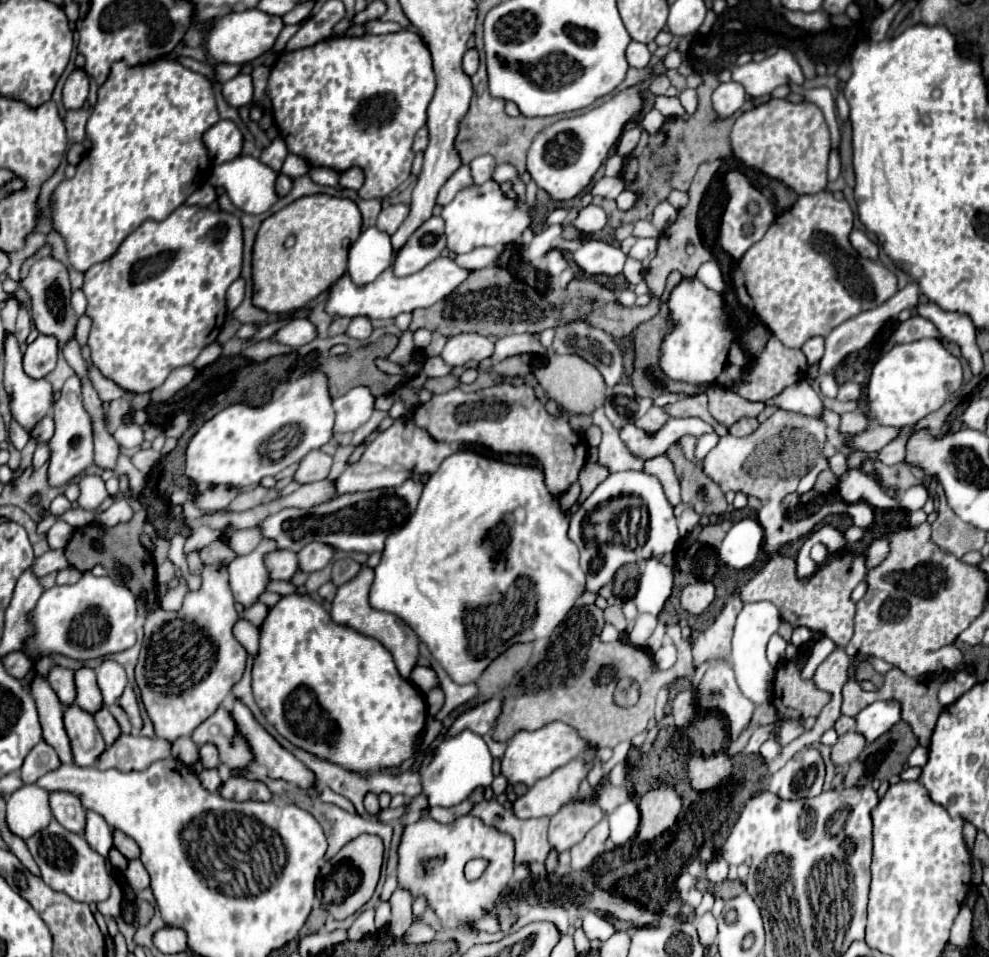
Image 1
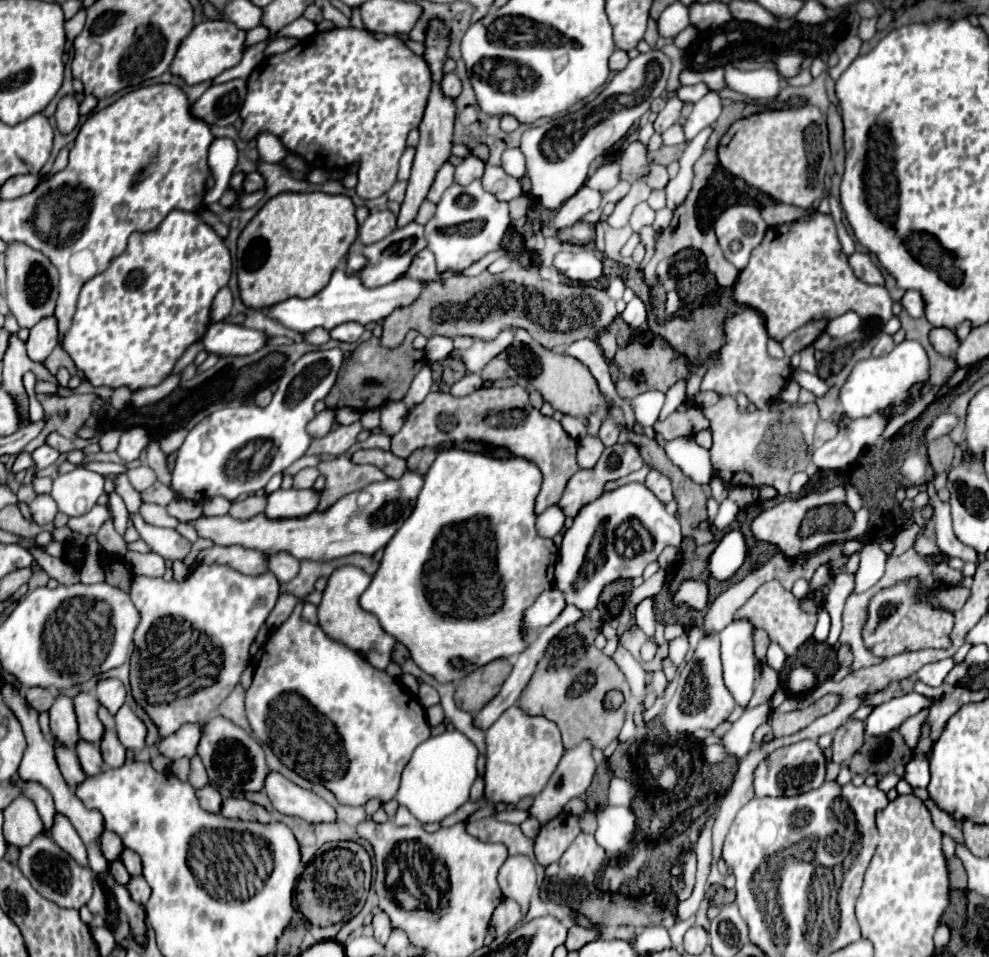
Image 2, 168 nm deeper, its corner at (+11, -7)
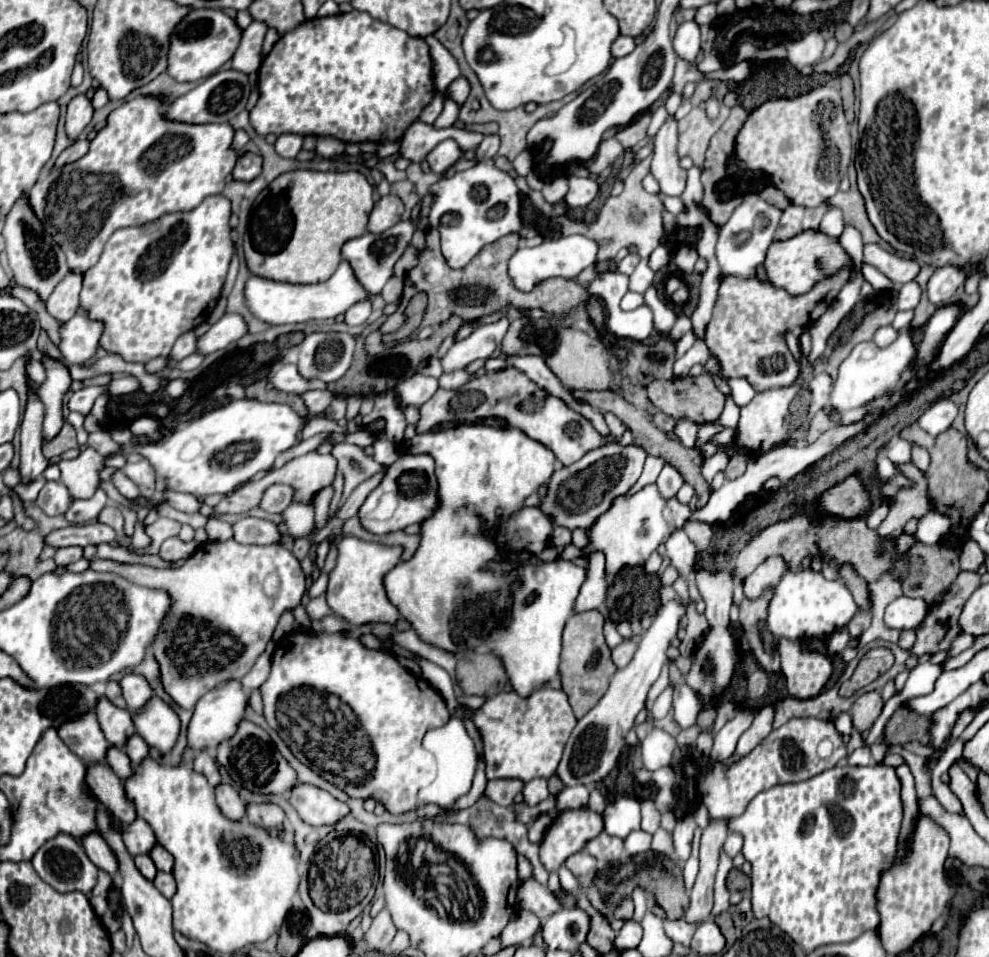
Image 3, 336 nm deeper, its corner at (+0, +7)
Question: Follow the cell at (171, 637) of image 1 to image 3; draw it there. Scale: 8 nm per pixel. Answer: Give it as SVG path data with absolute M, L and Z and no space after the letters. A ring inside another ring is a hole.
M235 539L207 541L199 545L197 551L179 569L157 569L135 563L117 563L111 559L93 561L91 569L101 573L105 571L115 573L131 583L171 593L173 607L171 613L167 613L167 617L163 619L161 631L153 643L153 651L161 665L161 681L165 691L183 709L193 709L199 697L211 691L217 683L229 679L243 679L243 675L253 667L257 657L265 651L267 643L271 641L281 613L287 609L295 609L301 603L303 593L307 589L301 563L293 557L291 551L287 551L279 543L259 547L259 545L243 545L237 543ZM271 575L275 575L273 597L267 595L265 591L265 581Z

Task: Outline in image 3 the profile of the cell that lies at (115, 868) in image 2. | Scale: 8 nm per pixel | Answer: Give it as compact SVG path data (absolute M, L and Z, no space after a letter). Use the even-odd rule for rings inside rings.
M139 855L139 857L135 857L135 865L137 865L139 873L141 873L145 879L149 879L149 881L155 879L155 875L157 875L157 867L155 867L155 863L151 861L149 855Z

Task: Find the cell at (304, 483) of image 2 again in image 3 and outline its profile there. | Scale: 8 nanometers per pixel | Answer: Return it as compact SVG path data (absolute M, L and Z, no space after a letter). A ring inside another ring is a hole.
M311 451L297 459L291 459L281 469L271 469L277 483L293 489L293 503L309 503L323 489L329 487L337 473L337 459L333 455L321 455Z

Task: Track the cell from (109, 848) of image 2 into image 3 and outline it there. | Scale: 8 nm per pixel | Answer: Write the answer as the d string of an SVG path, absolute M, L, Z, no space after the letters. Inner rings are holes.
M135 819L127 827L127 837L123 837L123 841L125 841L125 847L131 855L151 853L151 849L157 845L157 837L155 837L153 829L143 819Z

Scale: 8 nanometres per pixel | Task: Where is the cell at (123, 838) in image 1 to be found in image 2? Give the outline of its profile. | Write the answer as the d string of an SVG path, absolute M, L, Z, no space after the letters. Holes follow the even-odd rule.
M124 849L122 855L120 855L120 861L124 863L124 867L128 869L130 875L140 875L142 863L140 863L140 857L132 849Z

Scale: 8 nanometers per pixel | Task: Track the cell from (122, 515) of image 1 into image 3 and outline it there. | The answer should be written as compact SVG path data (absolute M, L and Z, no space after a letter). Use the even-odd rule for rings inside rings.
M97 489L95 495L89 499L75 499L71 503L71 507L67 509L65 519L73 525L85 525L85 523L93 521L105 505L107 505L107 495L103 489Z

